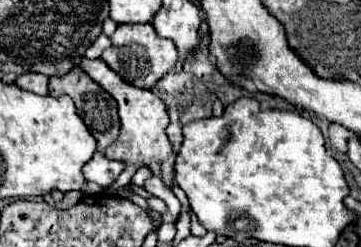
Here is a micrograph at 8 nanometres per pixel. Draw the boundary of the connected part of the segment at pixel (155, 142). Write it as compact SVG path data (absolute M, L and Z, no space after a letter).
M83 59L81 67L87 71L87 75L97 81L107 93L111 93L115 97L115 101L119 103L119 119L121 119L121 131L119 137L113 145L109 145L103 155L111 157L111 159L121 159L125 161L125 171L119 175L110 186L110 190L117 190L119 187L125 187L131 183L133 173L145 165L151 169L153 175L161 177L161 181L165 183L165 187L173 187L173 163L175 163L175 151L173 145L169 143L165 129L169 125L169 115L167 115L167 107L163 105L163 101L159 97L155 97L155 93L147 91L147 89L137 89L125 81L121 81L121 77L117 73L113 73L113 69L109 69L105 65L103 59Z

